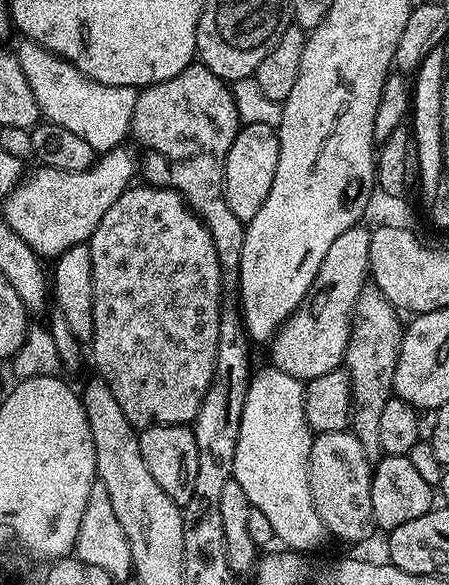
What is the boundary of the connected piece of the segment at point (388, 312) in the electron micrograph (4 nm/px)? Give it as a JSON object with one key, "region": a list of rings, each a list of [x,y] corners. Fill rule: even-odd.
{"region":[[[365,286],[356,303],[356,315],[350,334],[343,367],[352,383],[352,431],[366,451],[369,463],[375,464],[382,457],[379,441],[379,419],[388,399],[394,395],[392,383],[398,366],[400,337],[402,335],[401,313],[375,286]]]}

